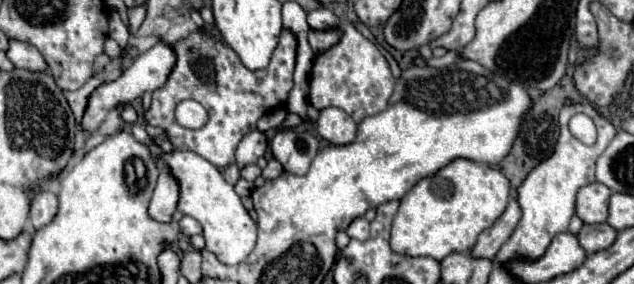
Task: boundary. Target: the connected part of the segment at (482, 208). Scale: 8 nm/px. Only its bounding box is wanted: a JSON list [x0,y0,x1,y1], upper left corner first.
[390,158,510,260]

